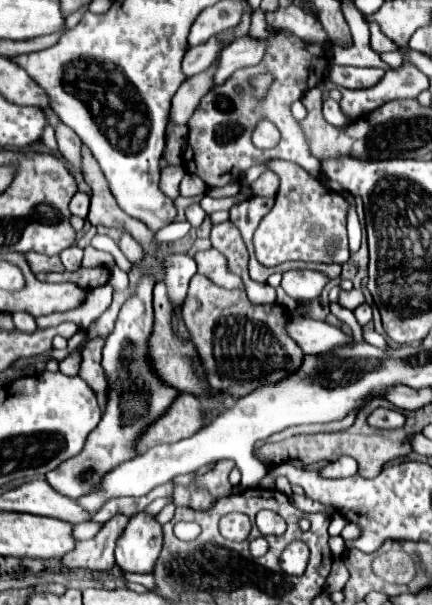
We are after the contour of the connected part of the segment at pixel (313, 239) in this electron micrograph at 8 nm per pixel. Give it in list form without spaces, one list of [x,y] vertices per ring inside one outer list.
[[[272,160],[272,172],[280,178],[274,208],[260,221],[254,232],[254,252],[260,264],[278,266],[286,260],[334,262],[344,264],[350,258],[346,236],[348,202],[342,194],[328,190],[304,168],[286,160]]]

